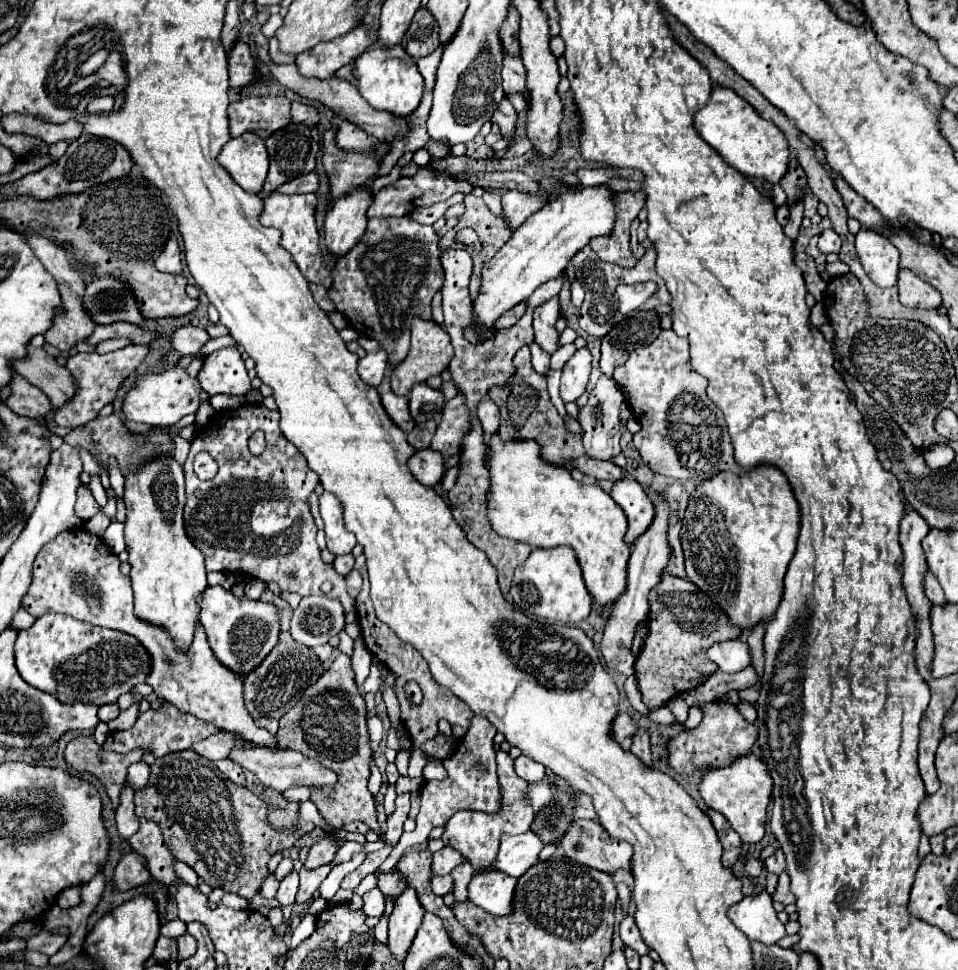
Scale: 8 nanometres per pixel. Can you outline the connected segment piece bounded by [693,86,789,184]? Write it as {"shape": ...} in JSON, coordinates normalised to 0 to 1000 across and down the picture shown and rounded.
{"shape":[[[746,89],[742,93],[740,105],[725,115],[723,130],[730,140],[736,142],[738,148],[742,148],[753,159],[753,163],[773,179],[794,184],[803,190],[811,190],[819,181],[824,169],[824,153],[817,136],[807,126],[796,124],[788,111],[765,93]]]}

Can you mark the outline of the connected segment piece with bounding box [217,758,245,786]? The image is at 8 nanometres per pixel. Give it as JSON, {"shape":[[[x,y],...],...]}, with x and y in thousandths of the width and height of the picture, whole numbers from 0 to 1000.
{"shape":[[[235,781],[235,784],[229,784],[229,786],[227,786],[227,792],[229,792],[241,806],[245,806],[247,810],[256,810],[256,798],[254,798],[254,792],[252,792],[249,788],[245,788],[245,786],[241,786],[239,781]]]}

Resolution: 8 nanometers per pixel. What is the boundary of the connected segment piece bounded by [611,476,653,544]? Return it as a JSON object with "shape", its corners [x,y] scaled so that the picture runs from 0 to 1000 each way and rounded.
{"shape":[[[654,491],[640,499],[638,513],[650,524],[657,536],[657,548],[654,548],[654,561],[661,561],[667,551],[671,551],[677,540],[682,538],[682,518],[671,505],[671,501]]]}

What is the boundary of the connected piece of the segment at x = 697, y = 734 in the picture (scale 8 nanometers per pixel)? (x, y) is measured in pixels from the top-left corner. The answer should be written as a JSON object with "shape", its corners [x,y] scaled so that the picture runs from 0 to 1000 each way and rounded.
{"shape":[[[744,724],[734,728],[734,744],[719,755],[709,757],[698,765],[698,788],[703,794],[717,798],[723,794],[740,794],[746,790],[759,790],[767,781],[780,777],[790,763],[790,751],[782,746],[767,728],[757,724]]]}

